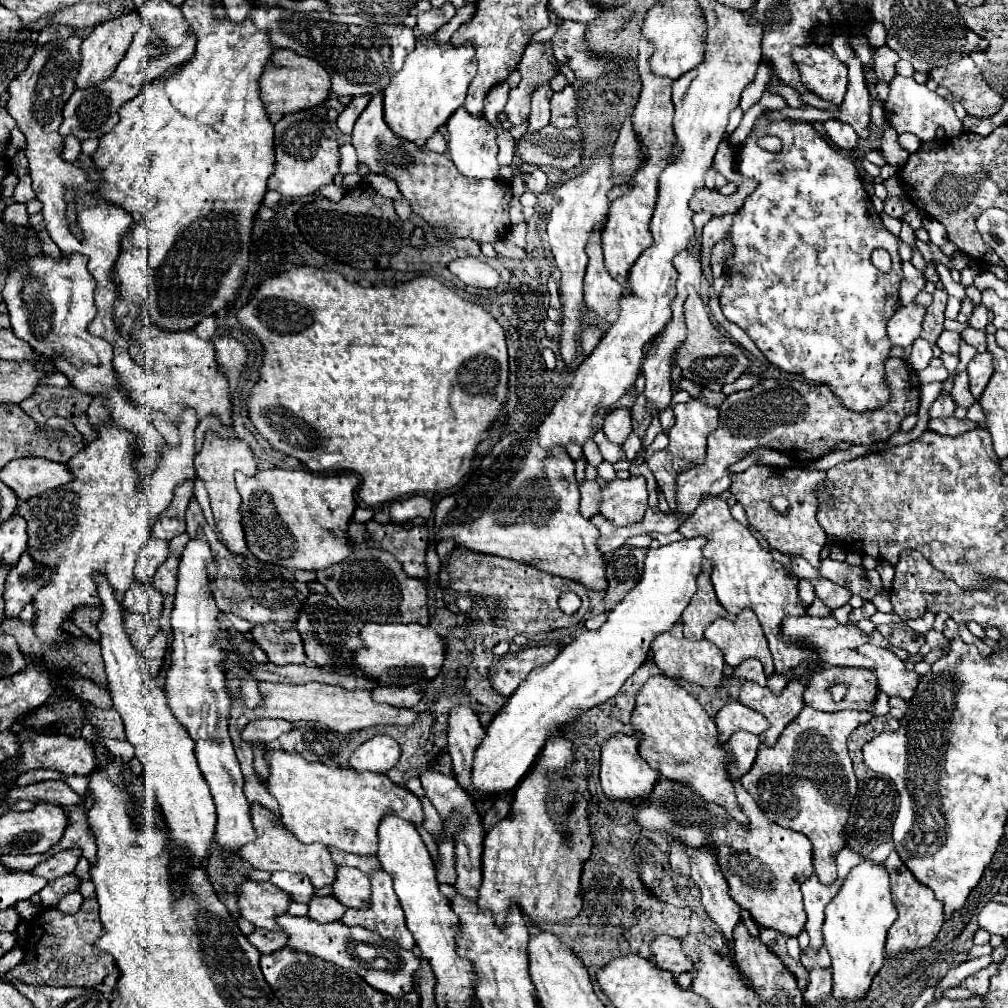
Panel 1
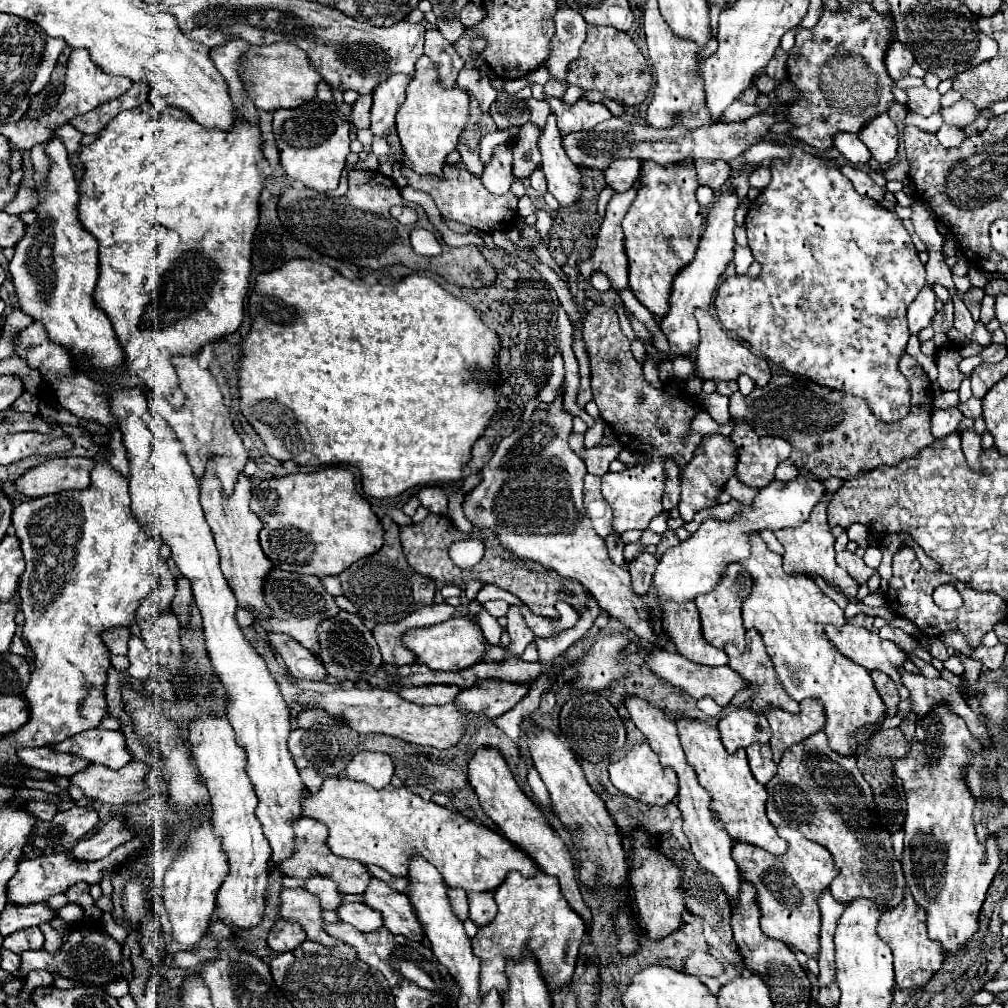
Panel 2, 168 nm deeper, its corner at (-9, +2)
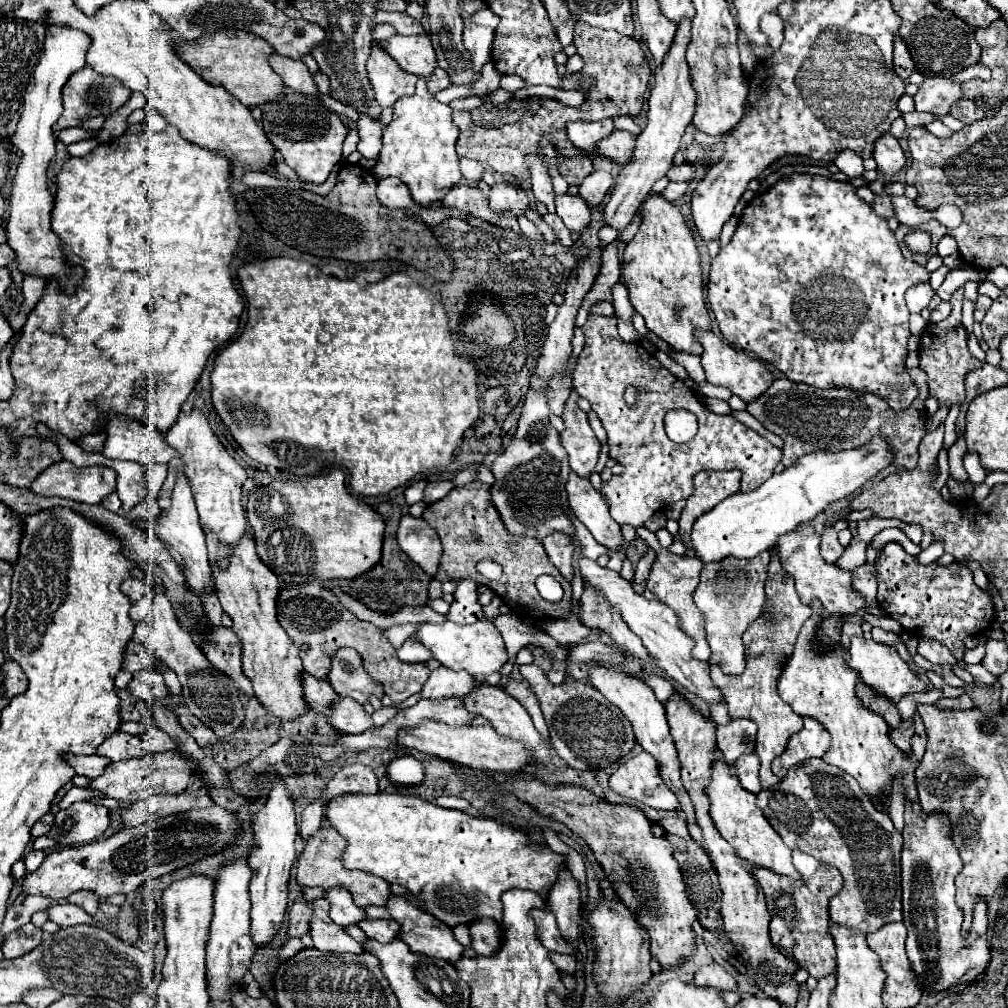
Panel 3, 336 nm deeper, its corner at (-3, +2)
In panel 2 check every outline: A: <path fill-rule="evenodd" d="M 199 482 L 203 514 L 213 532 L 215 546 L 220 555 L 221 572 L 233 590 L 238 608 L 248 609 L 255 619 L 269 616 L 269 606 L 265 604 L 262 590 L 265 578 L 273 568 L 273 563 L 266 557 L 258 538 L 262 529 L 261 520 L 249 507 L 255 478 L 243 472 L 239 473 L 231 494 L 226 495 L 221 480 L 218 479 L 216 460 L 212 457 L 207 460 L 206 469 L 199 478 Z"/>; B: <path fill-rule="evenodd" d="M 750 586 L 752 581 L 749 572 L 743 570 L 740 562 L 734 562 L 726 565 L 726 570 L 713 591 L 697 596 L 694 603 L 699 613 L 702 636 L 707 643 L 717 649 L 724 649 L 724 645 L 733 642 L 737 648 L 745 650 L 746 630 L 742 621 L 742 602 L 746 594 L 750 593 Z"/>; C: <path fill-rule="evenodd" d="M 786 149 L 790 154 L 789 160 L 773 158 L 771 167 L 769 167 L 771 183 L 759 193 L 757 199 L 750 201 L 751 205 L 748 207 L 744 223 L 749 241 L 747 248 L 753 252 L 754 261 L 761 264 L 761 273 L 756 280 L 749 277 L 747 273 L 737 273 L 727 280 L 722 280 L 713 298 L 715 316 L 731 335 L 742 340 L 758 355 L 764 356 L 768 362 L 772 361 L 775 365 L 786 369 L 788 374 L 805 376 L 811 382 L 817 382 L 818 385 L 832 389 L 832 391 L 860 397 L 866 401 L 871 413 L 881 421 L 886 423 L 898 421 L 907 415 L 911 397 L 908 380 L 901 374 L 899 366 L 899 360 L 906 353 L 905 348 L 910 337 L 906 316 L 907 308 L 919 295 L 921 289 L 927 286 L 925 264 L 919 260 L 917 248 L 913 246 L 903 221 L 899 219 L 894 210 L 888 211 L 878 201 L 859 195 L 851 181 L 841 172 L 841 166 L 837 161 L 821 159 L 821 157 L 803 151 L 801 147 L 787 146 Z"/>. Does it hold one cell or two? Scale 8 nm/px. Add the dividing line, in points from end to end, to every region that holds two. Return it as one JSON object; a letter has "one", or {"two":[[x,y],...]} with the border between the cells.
{"A":"one","B":"one","C":"one"}

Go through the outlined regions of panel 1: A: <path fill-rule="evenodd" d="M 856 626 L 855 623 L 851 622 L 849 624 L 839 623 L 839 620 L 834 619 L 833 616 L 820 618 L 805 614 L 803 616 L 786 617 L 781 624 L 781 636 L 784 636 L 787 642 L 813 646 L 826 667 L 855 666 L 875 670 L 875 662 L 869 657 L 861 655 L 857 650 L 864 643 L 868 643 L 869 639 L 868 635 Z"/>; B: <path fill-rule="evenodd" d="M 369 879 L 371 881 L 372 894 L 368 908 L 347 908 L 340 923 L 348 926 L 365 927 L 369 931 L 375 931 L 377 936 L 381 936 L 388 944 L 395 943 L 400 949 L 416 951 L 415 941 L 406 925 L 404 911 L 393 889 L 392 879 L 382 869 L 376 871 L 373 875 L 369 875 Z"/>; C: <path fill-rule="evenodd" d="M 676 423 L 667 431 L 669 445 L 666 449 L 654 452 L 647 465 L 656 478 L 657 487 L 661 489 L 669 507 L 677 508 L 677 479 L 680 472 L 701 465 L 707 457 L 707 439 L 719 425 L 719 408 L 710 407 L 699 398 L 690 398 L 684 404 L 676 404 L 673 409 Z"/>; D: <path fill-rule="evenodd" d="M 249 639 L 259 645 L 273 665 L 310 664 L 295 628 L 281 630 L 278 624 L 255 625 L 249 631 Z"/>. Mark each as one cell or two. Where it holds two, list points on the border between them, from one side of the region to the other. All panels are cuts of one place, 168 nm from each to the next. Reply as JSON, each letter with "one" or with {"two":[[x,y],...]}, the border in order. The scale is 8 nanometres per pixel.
{"A":"one","B":"one","C":"one","D":"one"}

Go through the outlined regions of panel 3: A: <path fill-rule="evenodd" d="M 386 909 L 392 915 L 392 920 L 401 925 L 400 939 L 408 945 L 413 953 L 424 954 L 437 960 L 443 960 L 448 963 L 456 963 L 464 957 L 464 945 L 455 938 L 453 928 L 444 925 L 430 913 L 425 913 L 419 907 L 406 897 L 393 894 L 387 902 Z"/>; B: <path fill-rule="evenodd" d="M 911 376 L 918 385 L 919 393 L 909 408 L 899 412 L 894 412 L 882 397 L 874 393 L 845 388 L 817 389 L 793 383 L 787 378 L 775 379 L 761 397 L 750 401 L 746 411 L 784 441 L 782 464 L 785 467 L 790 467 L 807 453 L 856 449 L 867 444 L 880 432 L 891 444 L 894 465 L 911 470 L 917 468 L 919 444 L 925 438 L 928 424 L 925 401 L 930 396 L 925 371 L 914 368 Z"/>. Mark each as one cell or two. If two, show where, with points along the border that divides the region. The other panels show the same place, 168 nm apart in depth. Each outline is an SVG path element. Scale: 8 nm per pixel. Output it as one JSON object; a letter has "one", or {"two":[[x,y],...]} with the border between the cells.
{"A":"one","B":"one"}

